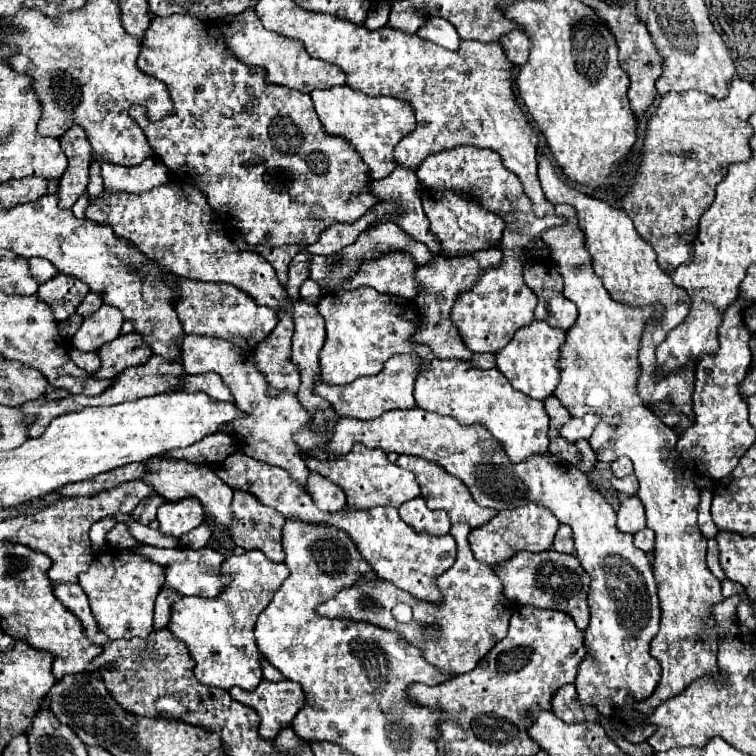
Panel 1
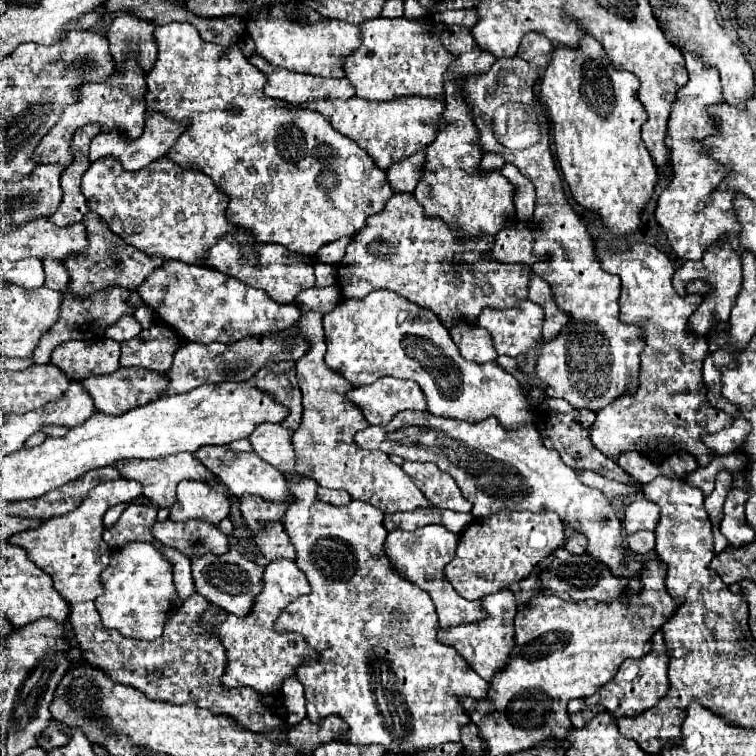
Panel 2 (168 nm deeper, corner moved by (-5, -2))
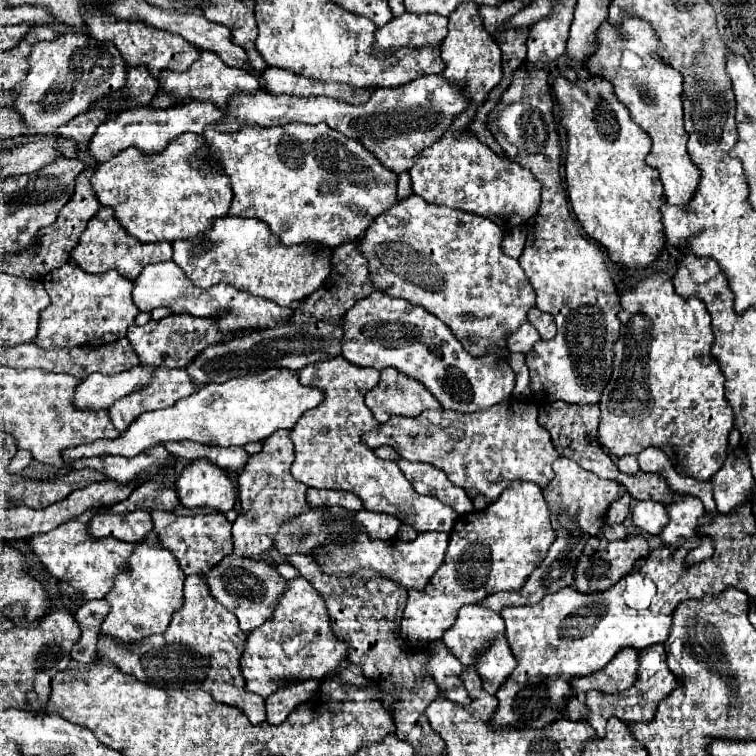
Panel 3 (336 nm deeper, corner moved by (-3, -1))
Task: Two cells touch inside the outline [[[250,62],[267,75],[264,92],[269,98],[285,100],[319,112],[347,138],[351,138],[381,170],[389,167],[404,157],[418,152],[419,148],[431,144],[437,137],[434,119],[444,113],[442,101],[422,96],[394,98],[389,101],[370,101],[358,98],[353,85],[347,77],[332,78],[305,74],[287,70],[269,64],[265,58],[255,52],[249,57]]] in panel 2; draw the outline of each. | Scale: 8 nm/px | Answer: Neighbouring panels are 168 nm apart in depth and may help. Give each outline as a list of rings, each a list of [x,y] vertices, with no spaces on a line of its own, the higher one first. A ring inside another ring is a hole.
[[[255,52],[250,62],[267,75],[264,92],[269,98],[302,105],[314,100],[348,99],[356,96],[353,85],[347,77],[332,78],[287,70],[269,64]]]
[[[356,95],[348,99],[314,100],[303,103],[302,107],[322,114],[337,132],[354,140],[384,171],[404,160],[404,157],[418,152],[419,148],[431,144],[437,137],[434,119],[445,110],[442,101],[422,96],[370,101]]]

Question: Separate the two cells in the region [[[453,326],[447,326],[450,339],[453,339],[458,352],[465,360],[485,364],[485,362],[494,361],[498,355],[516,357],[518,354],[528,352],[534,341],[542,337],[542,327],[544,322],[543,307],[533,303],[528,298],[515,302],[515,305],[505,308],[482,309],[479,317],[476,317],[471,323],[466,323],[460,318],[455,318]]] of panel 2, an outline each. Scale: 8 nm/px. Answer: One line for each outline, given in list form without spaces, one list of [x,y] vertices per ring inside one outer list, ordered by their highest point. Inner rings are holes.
[[[528,297],[515,302],[515,305],[509,308],[498,309],[487,307],[482,309],[479,317],[476,317],[472,324],[474,327],[485,329],[488,332],[497,355],[516,357],[518,354],[528,352],[534,346],[534,341],[537,341],[538,337],[542,337],[543,322],[543,307],[537,303],[533,303]]]
[[[455,318],[453,326],[447,326],[450,339],[453,339],[458,352],[465,360],[485,364],[498,358],[494,351],[493,341],[485,329],[474,327],[460,318]]]

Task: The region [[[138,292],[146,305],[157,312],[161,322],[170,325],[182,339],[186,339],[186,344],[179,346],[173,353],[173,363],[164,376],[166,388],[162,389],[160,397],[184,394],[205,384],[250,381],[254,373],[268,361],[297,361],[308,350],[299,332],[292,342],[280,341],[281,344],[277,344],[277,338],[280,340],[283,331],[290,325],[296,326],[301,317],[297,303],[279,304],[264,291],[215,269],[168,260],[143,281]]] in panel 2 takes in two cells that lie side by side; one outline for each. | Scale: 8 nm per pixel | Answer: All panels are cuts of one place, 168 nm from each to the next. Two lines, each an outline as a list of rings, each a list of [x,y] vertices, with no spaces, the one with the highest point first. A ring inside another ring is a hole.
[[[168,260],[152,272],[138,292],[147,306],[182,339],[198,344],[224,345],[272,333],[283,334],[290,325],[296,326],[301,310],[297,303],[279,304],[264,291],[253,288],[215,269]]]
[[[278,333],[262,336],[261,339],[248,338],[236,344],[224,345],[220,343],[198,344],[198,342],[186,341],[173,353],[173,363],[170,364],[164,378],[166,388],[160,392],[160,397],[184,394],[198,386],[220,382],[241,382],[253,379],[254,373],[266,365],[268,361],[297,361],[303,357],[308,350],[306,341],[302,340],[301,334],[296,333],[292,342],[277,344]]]

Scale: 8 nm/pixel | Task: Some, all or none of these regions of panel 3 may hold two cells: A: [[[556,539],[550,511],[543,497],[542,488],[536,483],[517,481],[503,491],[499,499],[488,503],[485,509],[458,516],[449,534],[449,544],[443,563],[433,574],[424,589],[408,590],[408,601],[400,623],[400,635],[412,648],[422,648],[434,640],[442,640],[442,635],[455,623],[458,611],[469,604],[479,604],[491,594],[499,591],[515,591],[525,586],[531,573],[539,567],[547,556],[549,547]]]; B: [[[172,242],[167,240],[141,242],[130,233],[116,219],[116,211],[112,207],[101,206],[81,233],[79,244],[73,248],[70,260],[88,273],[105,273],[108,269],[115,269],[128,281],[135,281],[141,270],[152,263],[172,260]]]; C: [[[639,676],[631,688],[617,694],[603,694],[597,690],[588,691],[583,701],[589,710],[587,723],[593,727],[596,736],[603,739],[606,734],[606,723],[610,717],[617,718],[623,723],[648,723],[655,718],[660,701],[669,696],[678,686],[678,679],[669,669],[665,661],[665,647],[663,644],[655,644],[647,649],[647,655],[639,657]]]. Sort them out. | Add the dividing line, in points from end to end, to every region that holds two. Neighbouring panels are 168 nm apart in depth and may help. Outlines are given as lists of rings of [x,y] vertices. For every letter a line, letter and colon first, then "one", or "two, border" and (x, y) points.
A: one
B: one
C: one

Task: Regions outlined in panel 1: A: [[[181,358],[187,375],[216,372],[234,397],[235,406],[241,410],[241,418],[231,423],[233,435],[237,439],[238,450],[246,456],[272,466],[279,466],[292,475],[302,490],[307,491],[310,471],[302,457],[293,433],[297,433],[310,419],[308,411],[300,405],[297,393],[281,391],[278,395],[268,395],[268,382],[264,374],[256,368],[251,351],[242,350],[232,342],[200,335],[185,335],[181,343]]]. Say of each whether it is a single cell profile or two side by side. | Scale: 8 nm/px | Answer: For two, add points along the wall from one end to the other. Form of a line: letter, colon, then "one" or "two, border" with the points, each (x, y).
A: one

